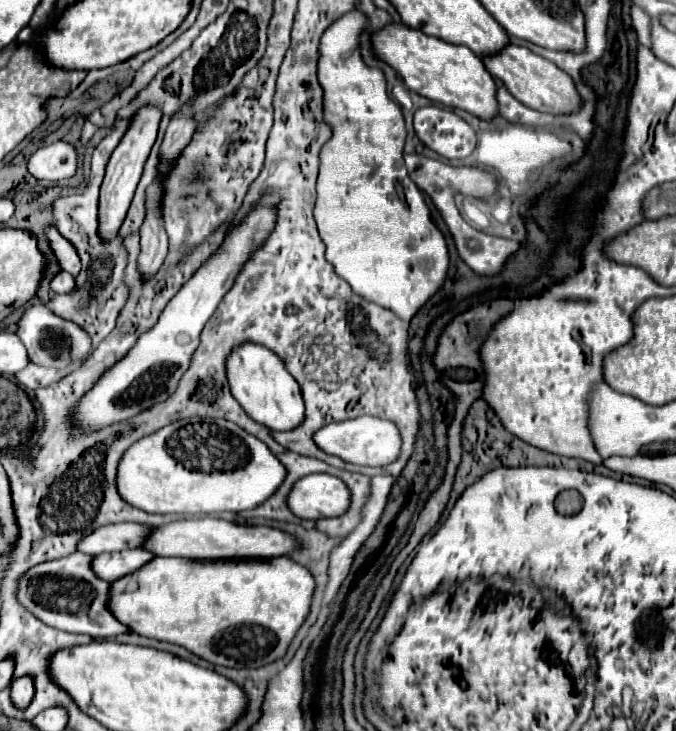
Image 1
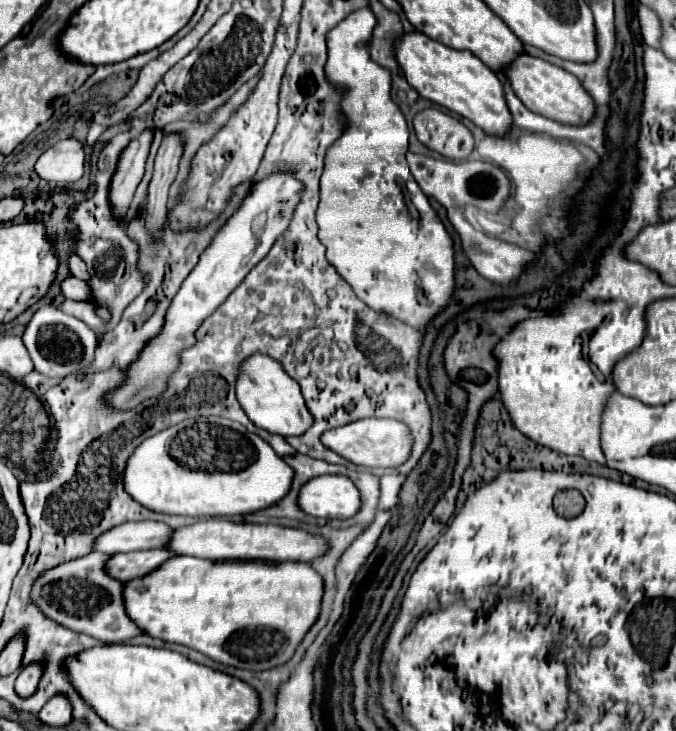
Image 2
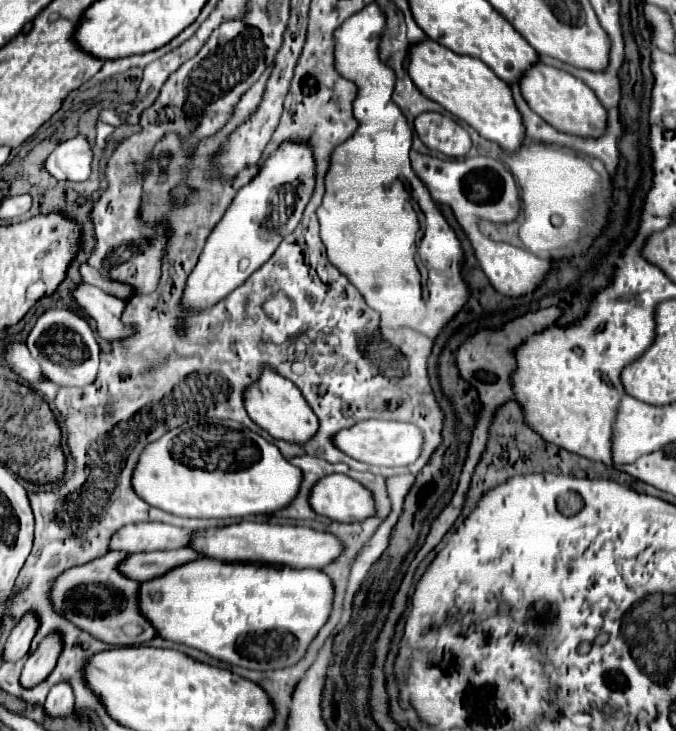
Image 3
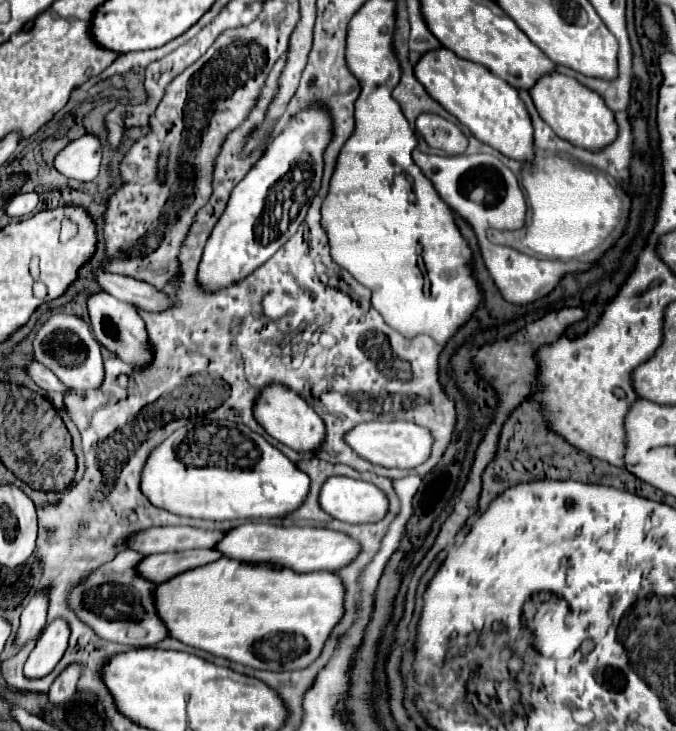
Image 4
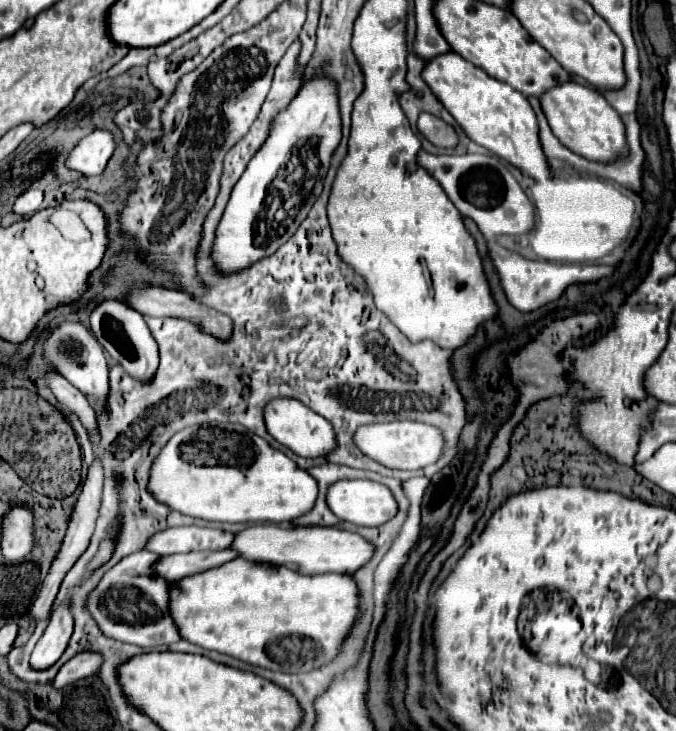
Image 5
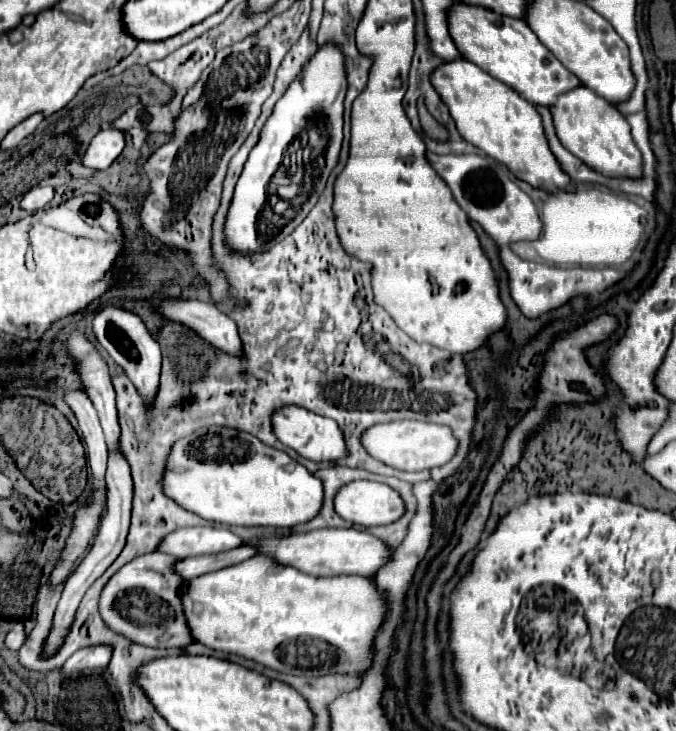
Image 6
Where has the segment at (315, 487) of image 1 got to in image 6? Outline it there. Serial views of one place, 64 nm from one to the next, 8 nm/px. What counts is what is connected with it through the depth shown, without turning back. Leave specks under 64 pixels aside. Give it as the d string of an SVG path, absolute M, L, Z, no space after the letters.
M354 480L336 492L334 510L340 518L368 528L396 522L404 514L404 502L386 484Z

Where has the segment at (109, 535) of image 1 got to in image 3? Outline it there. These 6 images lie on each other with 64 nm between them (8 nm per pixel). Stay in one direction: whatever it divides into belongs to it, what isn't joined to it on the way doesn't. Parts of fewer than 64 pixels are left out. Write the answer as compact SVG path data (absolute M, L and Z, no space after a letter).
M140 522L140 524L128 524L120 528L110 544L108 550L120 550L120 552L152 552L152 550L174 550L188 546L190 530L162 524L162 522Z

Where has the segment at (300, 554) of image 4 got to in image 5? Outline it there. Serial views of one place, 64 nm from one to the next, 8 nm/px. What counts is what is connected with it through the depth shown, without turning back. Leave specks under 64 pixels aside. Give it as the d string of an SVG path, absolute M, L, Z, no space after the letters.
M258 524L248 526L234 534L230 544L234 552L240 552L240 558L276 564L292 568L300 574L352 574L362 564L366 564L372 556L372 544L368 544L360 534L338 530L338 528L322 528L322 526L306 526L306 528L280 528L276 524Z

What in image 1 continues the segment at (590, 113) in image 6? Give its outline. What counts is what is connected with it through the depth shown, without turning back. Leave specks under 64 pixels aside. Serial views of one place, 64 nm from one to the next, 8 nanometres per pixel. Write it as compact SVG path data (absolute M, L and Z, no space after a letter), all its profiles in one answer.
M508 44L500 52L482 58L486 70L492 74L492 78L498 78L504 82L508 92L524 102L526 106L540 110L540 112L552 112L552 114L568 114L574 112L580 106L580 96L572 84L572 78L564 74L556 64L550 60L544 60L542 56L536 56L526 46Z

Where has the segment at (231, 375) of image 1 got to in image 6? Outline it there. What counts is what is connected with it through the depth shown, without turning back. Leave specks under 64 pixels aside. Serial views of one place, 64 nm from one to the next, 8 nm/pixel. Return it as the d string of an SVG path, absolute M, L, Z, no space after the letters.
M300 406L278 408L272 414L272 430L276 432L276 438L284 446L296 450L300 456L314 460L314 462L334 462L334 460L344 458L348 454L346 444L344 444L344 436L340 432L338 424L330 418L318 416L318 414L308 412L306 408L300 408Z

